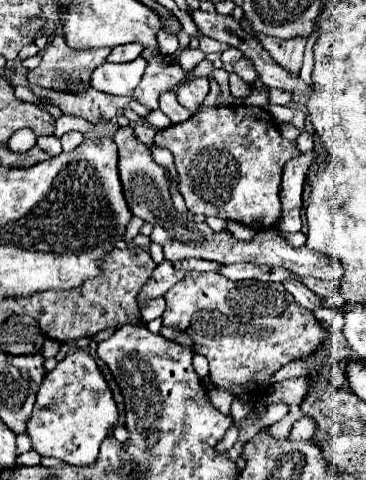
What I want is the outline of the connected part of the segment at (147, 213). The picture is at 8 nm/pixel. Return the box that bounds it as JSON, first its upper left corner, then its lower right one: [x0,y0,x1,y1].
[115,127,343,279]

